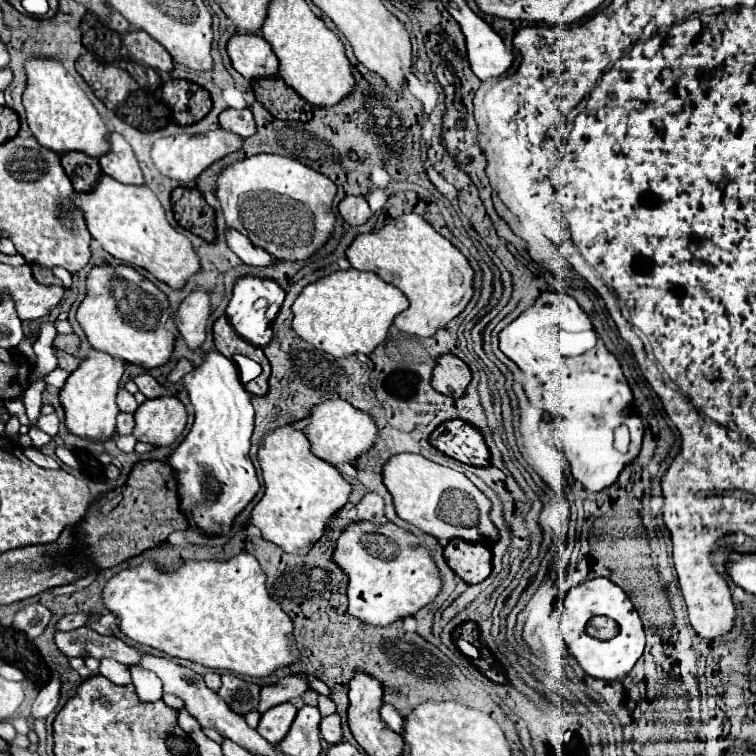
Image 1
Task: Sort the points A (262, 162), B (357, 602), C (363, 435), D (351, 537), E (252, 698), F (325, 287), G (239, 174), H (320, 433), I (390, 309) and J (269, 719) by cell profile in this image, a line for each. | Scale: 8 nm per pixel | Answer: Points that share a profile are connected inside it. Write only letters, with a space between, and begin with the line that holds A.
A G
B D
C H
E
F I
J

